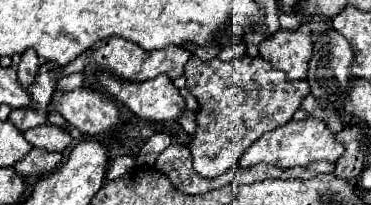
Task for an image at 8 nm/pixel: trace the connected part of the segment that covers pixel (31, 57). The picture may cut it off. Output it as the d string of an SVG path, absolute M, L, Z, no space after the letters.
M28 48L20 58L22 60L18 64L18 82L26 88L26 86L30 86L34 82L34 76L36 76L38 66L40 66L40 58L32 48Z

